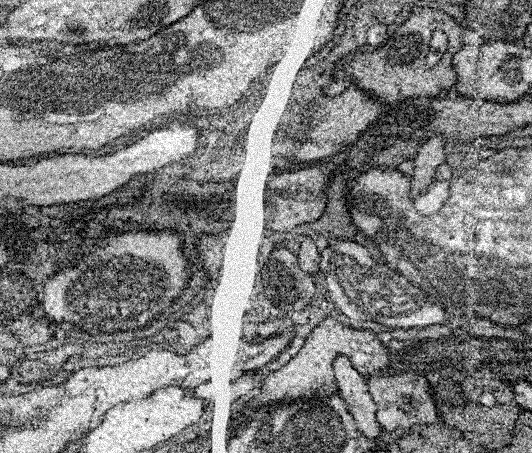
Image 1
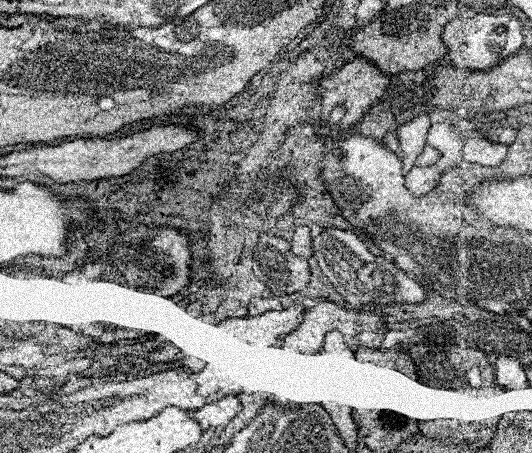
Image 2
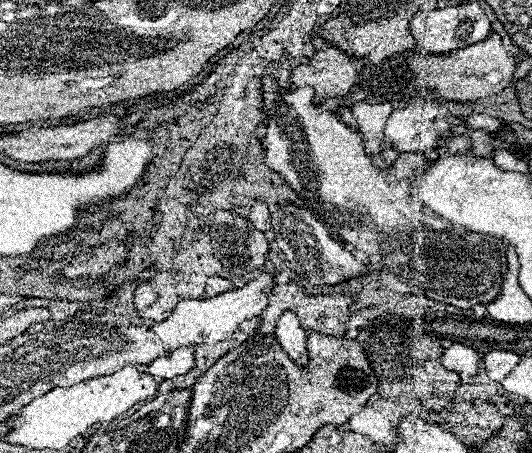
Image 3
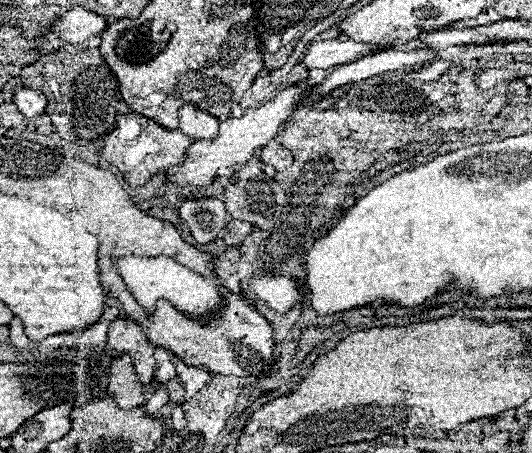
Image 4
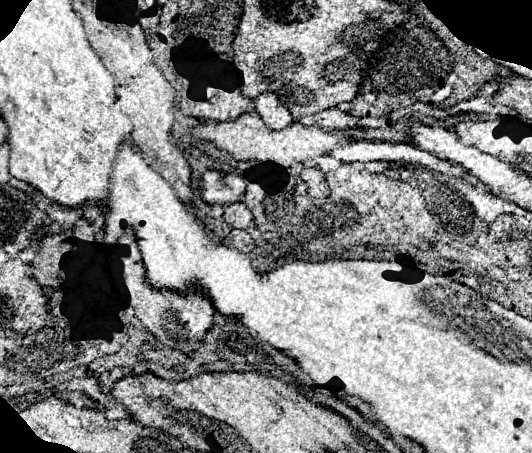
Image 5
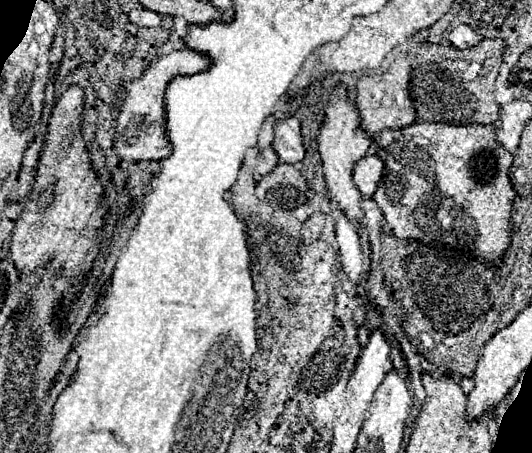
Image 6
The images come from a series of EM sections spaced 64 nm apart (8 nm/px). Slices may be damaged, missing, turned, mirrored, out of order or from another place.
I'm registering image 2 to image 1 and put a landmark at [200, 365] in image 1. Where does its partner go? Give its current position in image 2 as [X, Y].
[206, 386]

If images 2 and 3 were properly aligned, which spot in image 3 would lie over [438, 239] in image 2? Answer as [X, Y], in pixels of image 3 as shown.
[396, 228]

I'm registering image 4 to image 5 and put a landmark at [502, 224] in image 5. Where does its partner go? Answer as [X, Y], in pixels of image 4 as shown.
[449, 78]

